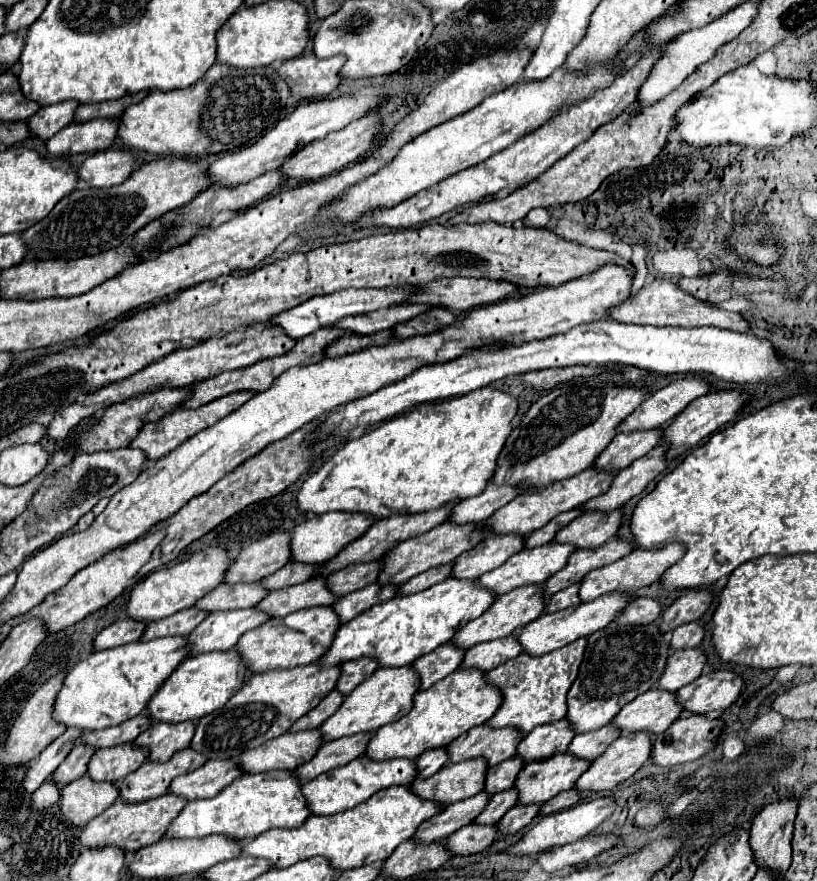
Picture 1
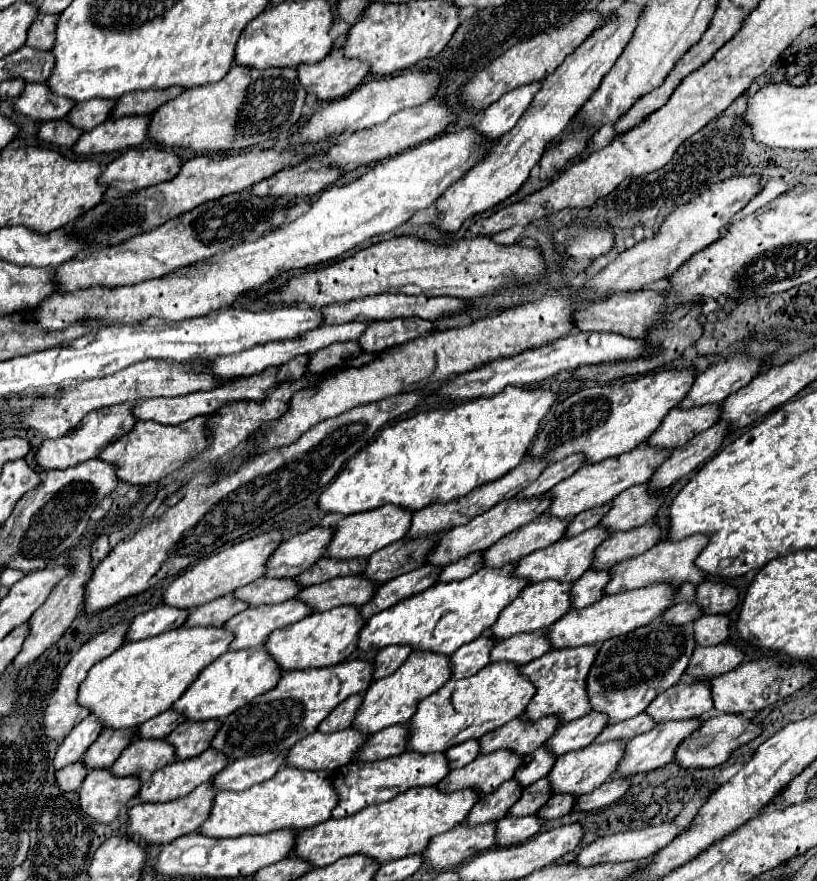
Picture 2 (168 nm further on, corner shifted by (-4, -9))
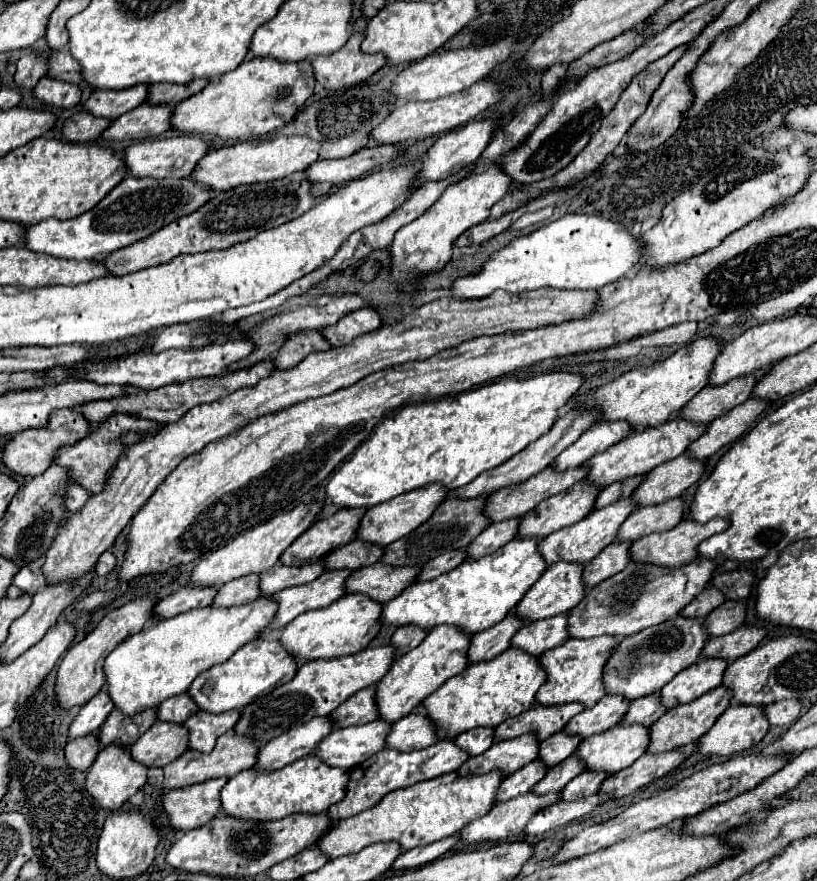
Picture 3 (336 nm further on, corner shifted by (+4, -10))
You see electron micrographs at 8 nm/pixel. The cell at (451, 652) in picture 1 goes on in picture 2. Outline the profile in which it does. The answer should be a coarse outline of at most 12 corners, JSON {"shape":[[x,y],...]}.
{"shape":[[479,636],[451,656],[453,680],[491,662],[493,636]]}

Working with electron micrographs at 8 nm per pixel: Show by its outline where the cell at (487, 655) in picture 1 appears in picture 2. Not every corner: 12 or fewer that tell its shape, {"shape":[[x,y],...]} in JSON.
{"shape":[[547,630],[499,640],[491,660],[525,664],[553,646]]}

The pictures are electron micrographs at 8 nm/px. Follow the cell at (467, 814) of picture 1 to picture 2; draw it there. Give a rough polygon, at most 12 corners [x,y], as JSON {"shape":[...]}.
{"shape":[[517,780],[481,796],[465,824],[501,820],[521,798]]}

